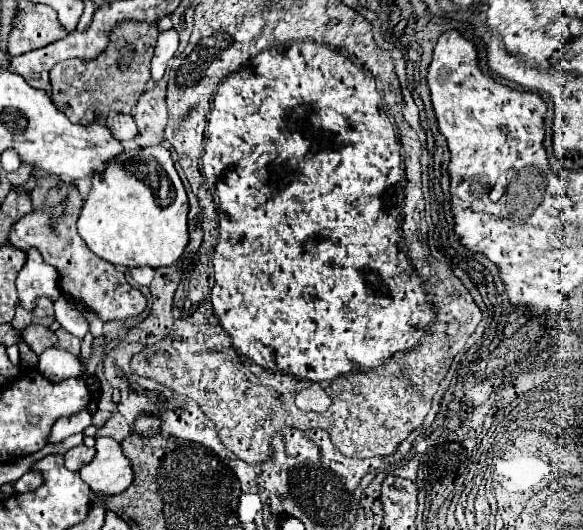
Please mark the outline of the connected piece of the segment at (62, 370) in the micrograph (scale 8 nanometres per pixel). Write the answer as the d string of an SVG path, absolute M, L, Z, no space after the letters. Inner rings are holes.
M46 348L38 356L38 370L52 382L60 382L64 378L80 376L82 374L82 364L80 360L62 348Z

